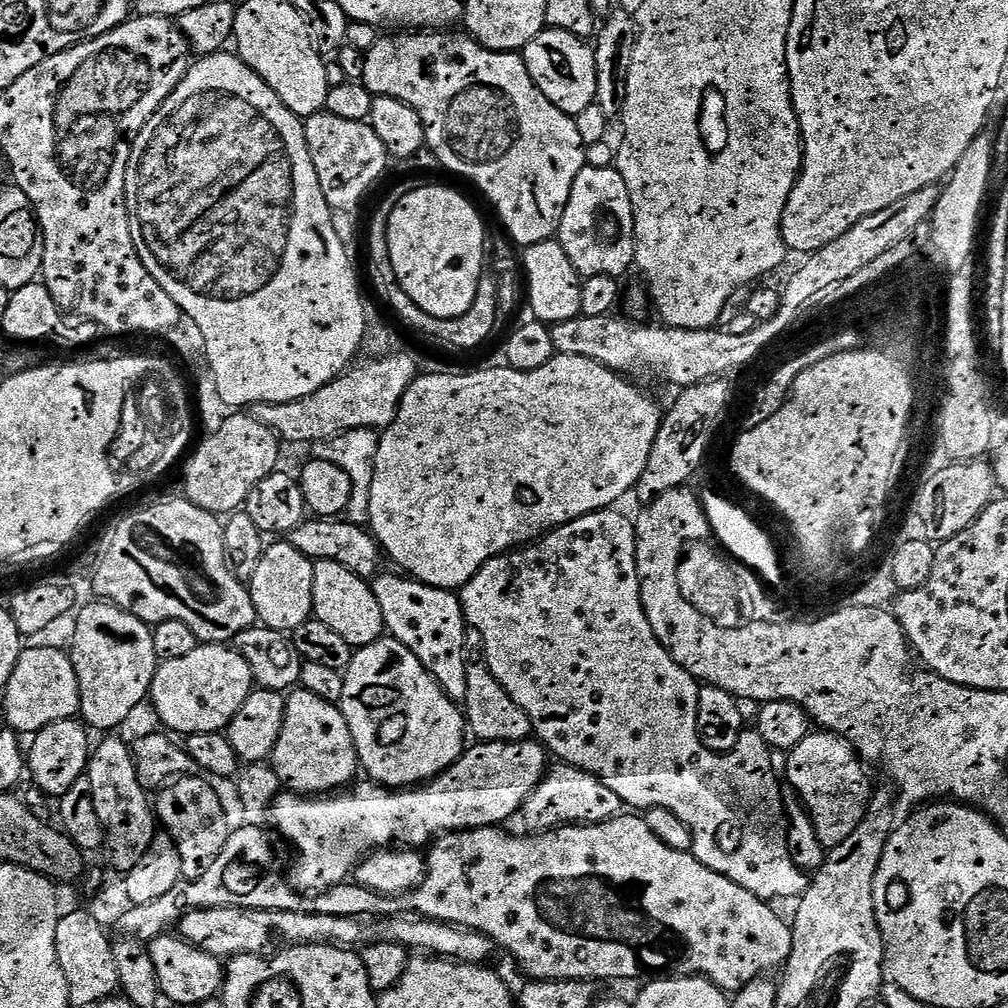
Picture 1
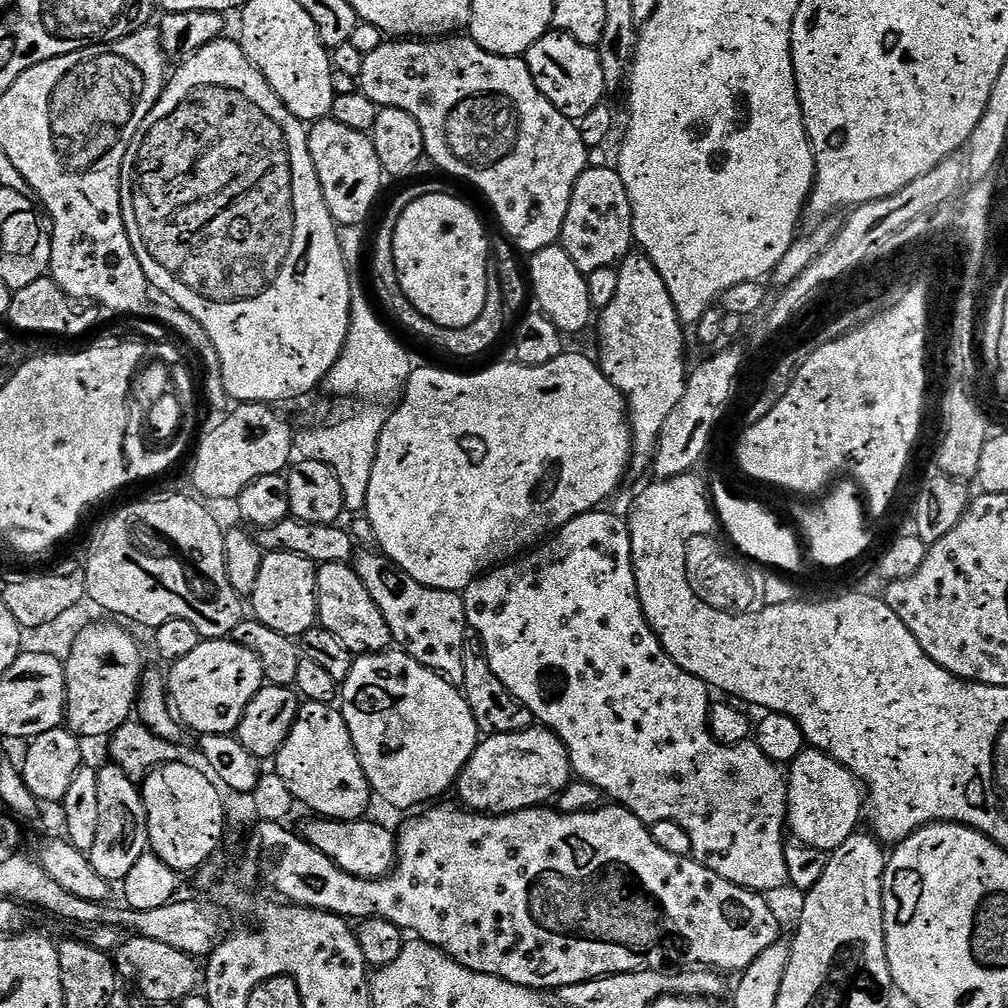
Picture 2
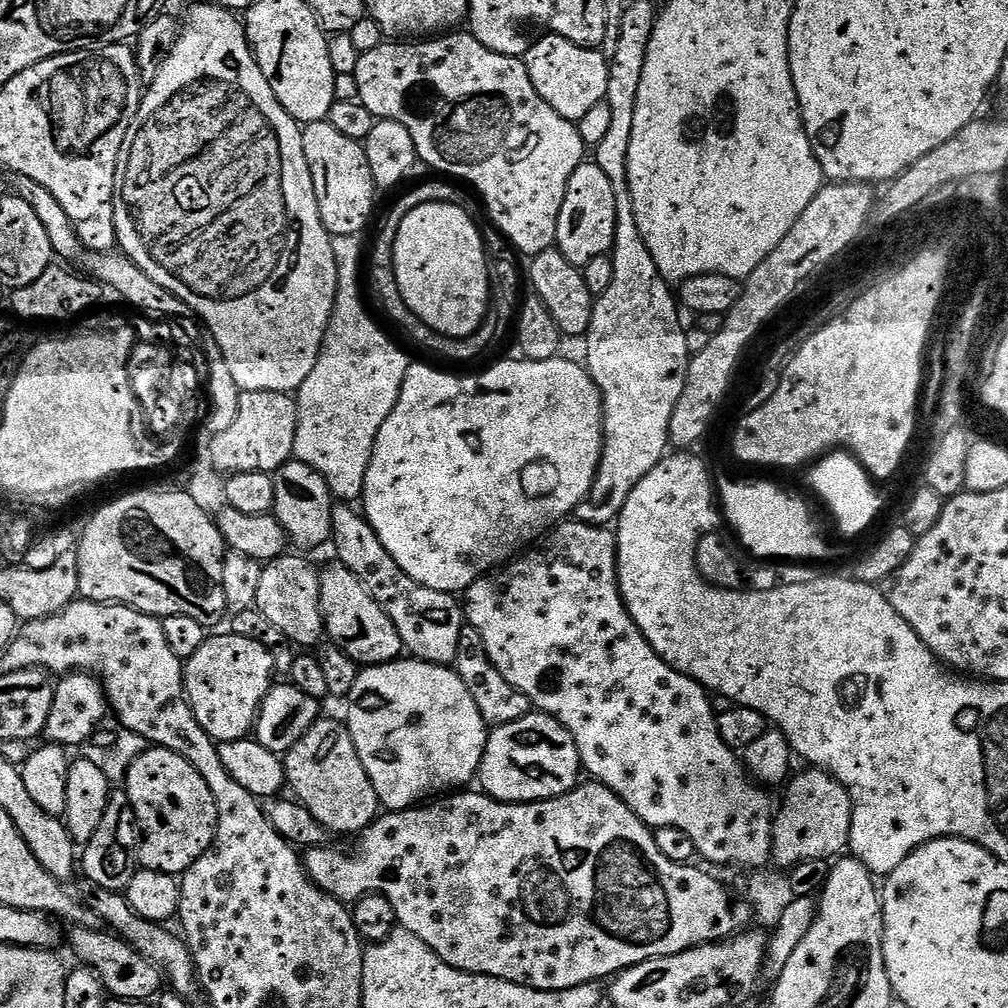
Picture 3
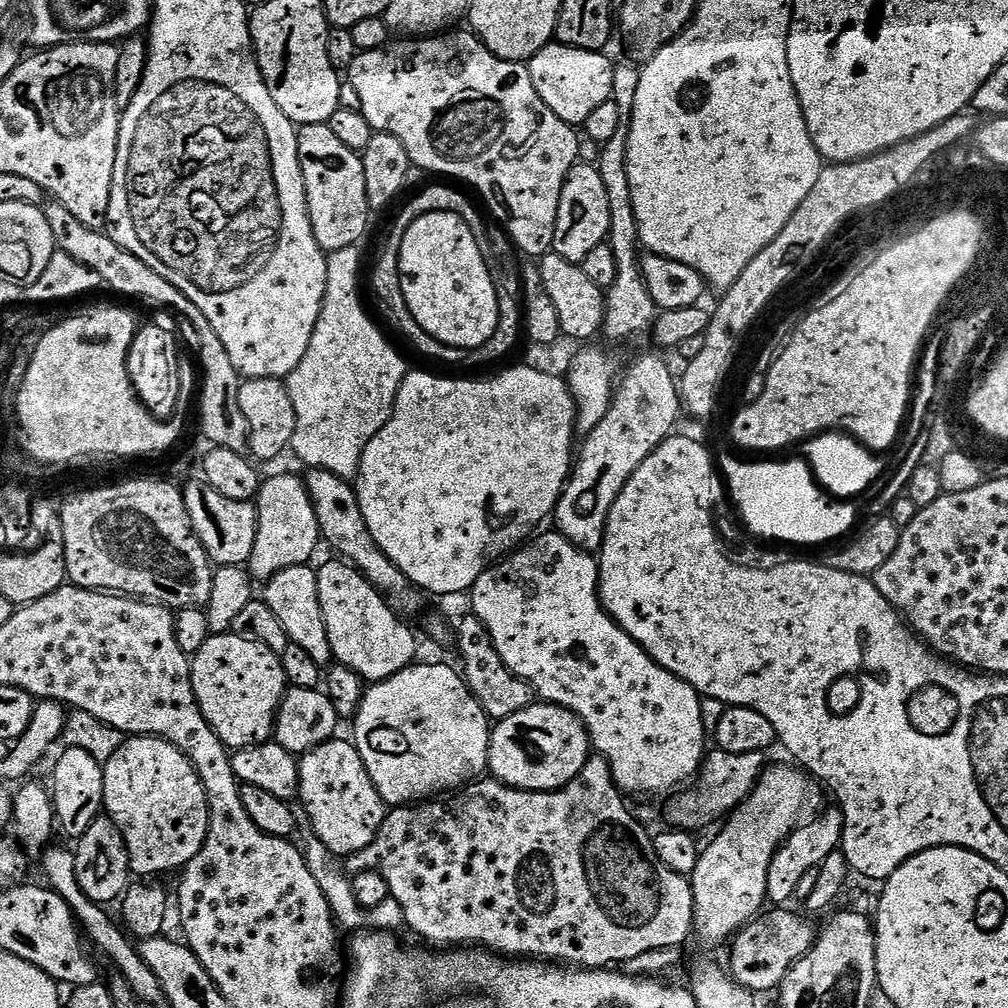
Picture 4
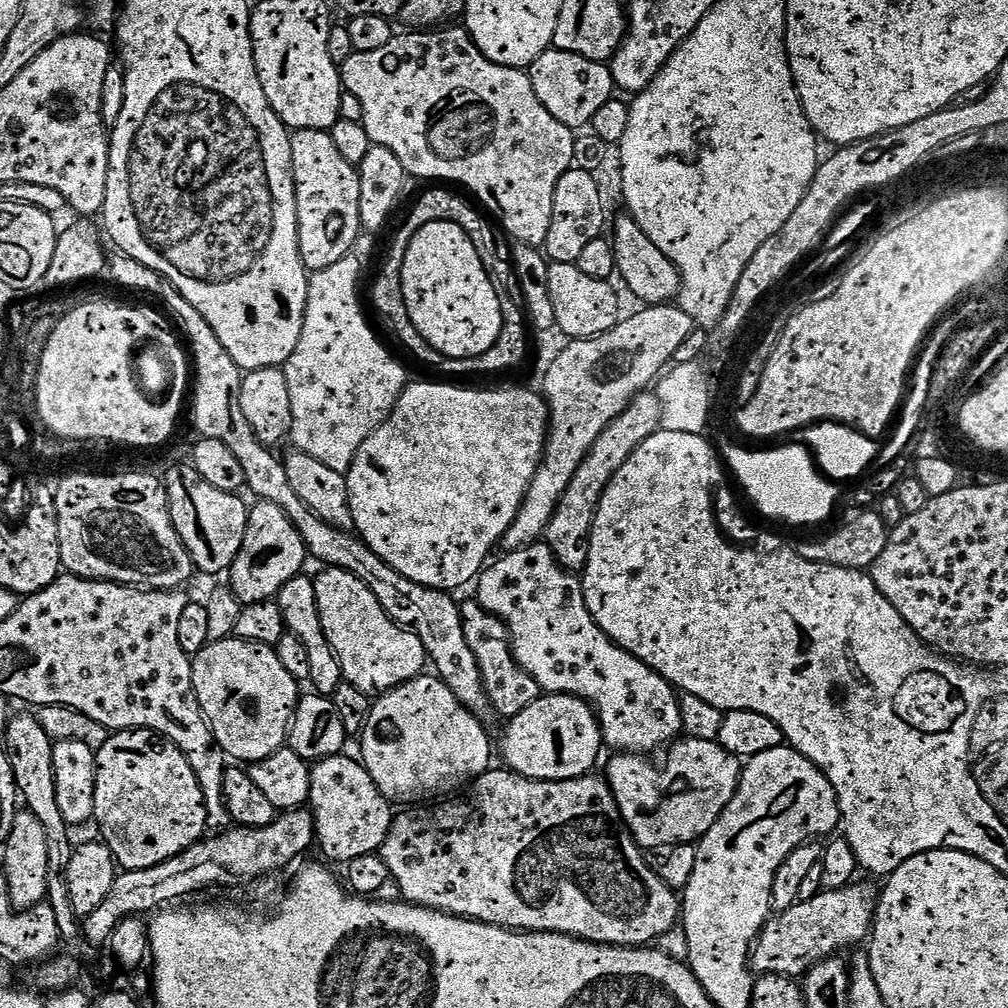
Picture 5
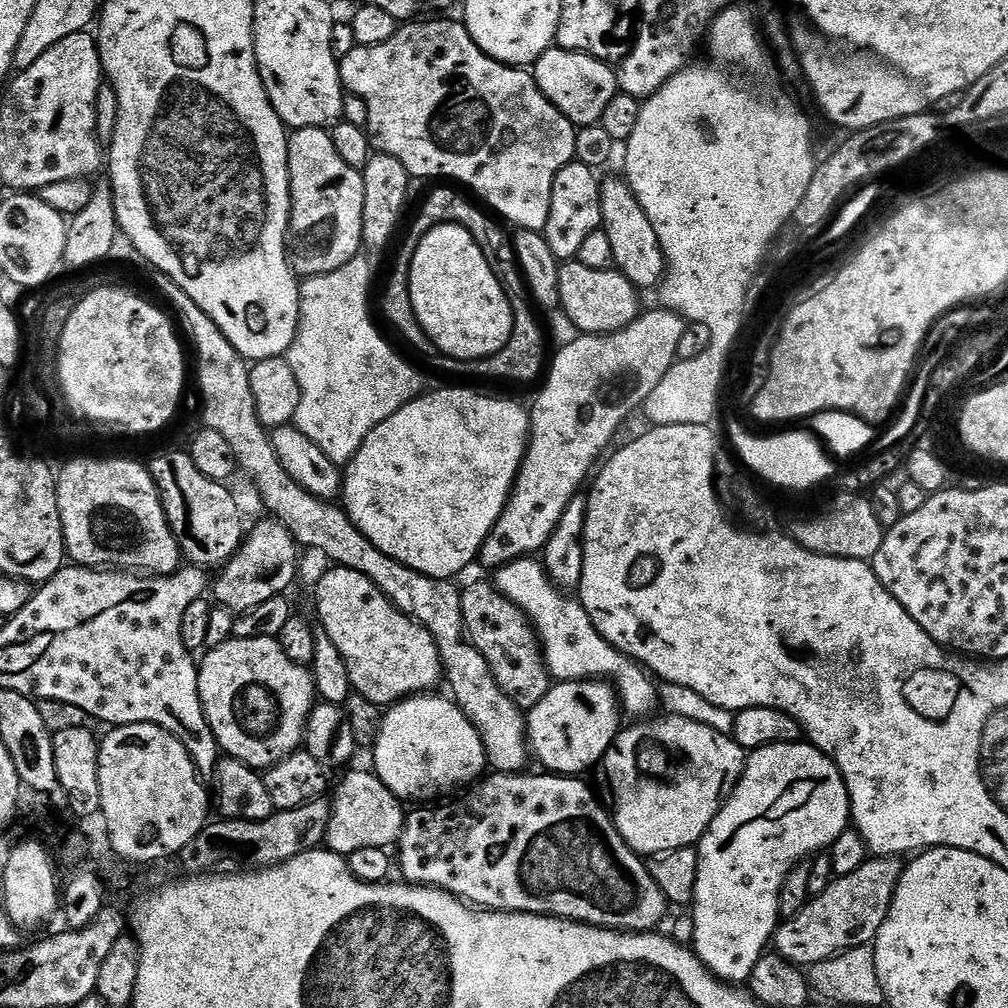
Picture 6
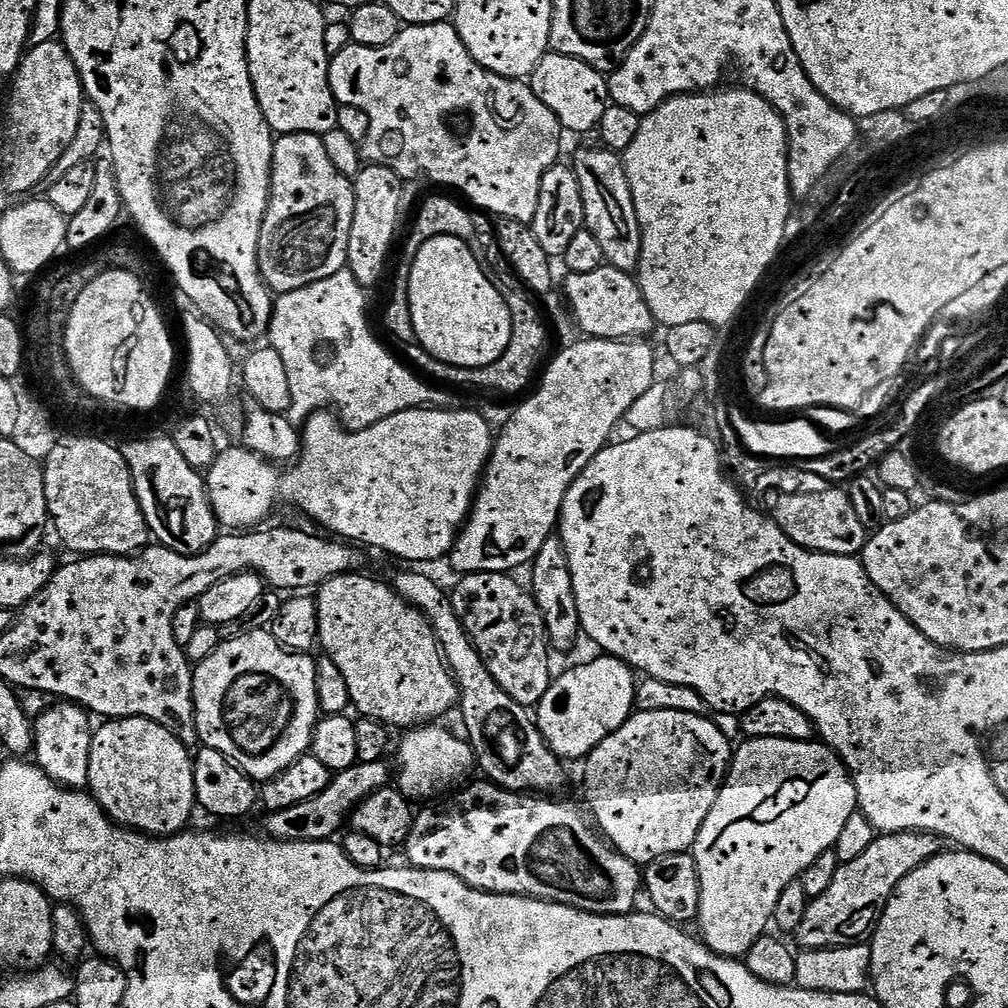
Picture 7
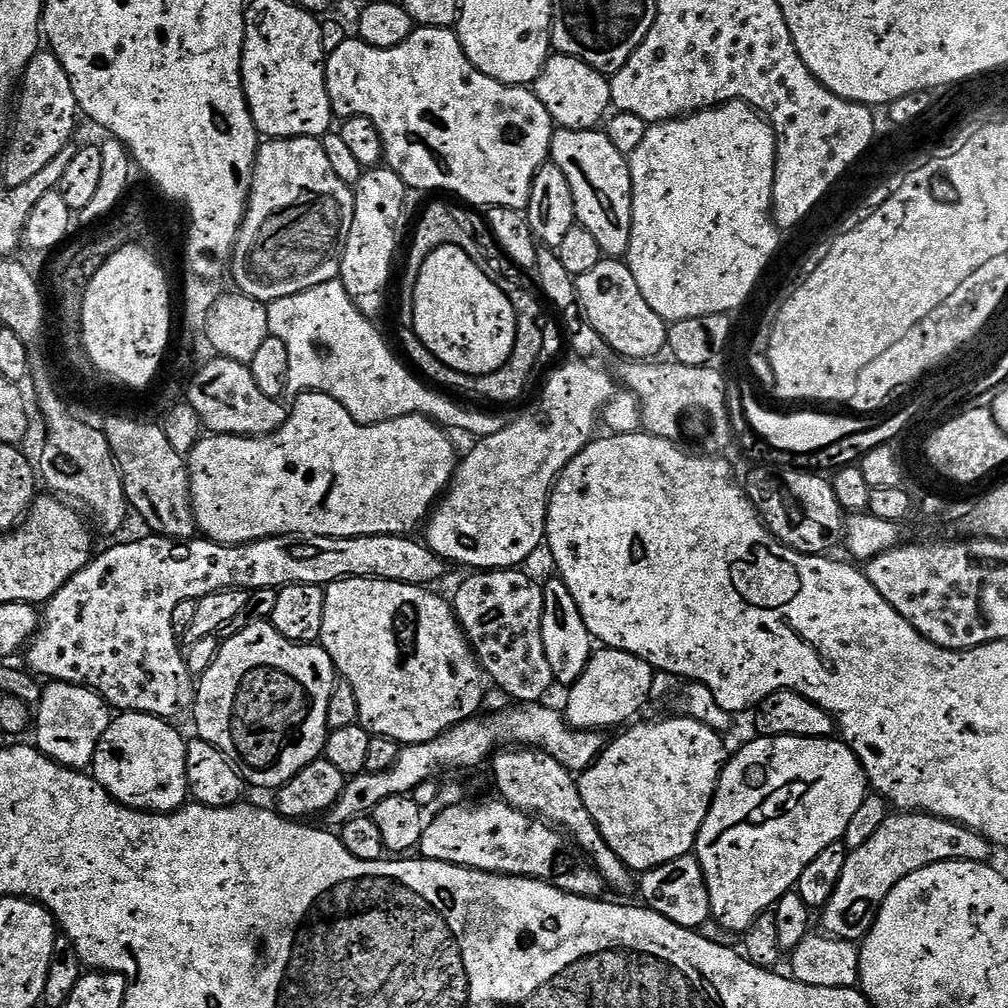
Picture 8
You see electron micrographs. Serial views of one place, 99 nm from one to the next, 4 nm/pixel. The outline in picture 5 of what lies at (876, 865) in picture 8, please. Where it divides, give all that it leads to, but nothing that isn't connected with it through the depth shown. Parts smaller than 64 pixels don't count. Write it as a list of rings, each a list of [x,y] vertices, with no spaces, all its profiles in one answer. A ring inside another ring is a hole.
[[[860,883],[821,890],[814,898],[801,900],[790,906],[790,910],[775,913],[754,941],[750,953],[751,971],[762,976],[782,974],[800,978],[821,960],[840,954],[843,948],[863,945],[869,939],[876,918],[878,892],[870,885]]]

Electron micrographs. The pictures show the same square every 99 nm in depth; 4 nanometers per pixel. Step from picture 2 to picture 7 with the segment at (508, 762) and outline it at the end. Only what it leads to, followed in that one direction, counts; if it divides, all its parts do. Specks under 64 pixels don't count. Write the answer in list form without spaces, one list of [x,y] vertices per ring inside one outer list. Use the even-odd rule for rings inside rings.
[[[597,655],[597,660],[588,660],[573,672],[564,672],[555,677],[546,694],[534,708],[536,729],[561,760],[583,761],[614,730],[624,725],[636,708],[638,676],[631,664],[616,656]]]

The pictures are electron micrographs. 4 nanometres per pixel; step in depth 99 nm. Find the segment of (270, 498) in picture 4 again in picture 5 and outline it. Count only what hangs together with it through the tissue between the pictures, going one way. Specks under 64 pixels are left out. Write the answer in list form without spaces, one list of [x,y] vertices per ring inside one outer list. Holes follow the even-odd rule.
[[[260,500],[249,507],[244,545],[226,573],[227,583],[241,605],[271,600],[279,597],[282,586],[286,586],[290,578],[305,571],[304,560],[308,559],[308,548],[294,521],[278,505]]]

